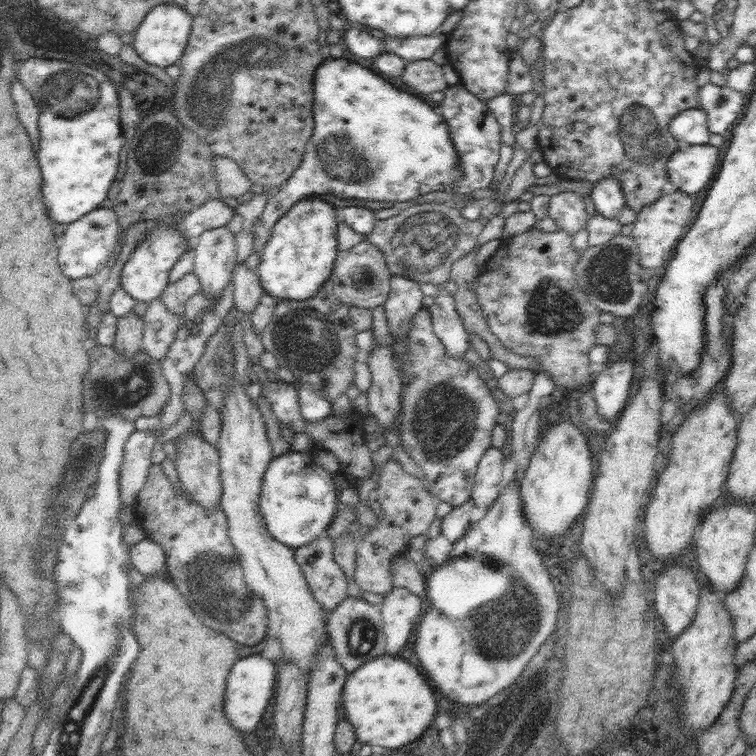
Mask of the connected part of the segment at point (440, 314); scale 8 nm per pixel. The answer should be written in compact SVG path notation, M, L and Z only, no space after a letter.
M445 284L438 286L434 303L428 307L433 320L433 331L439 336L450 358L464 360L466 351L471 346L469 333L457 313L455 298L444 288Z

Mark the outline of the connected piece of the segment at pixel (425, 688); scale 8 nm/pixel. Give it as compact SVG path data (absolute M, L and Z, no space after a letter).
M392 656L373 658L348 673L343 686L343 706L356 738L363 745L382 746L376 750L400 748L414 742L436 714L436 698L430 682L412 664Z

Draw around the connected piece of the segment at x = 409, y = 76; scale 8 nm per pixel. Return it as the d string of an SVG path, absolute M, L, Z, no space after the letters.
M432 59L408 61L401 75L408 88L416 88L422 94L431 95L437 91L446 91L448 84L442 66Z

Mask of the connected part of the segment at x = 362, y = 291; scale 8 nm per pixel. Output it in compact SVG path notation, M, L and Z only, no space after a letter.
M367 239L350 250L339 250L329 280L334 285L335 296L350 306L373 309L383 304L390 292L391 274L384 253Z

